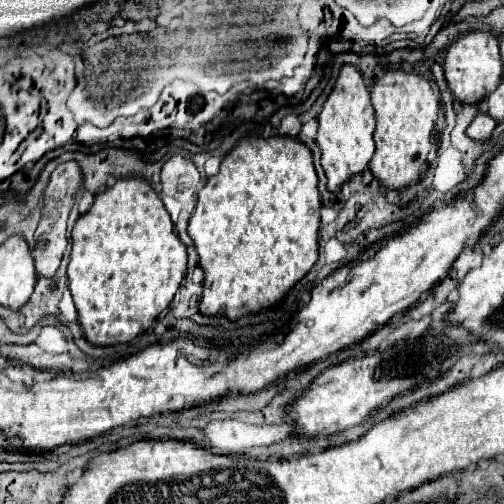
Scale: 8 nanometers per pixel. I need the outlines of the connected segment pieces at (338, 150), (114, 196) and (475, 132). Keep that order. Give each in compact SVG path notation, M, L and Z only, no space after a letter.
M351 64L341 66L339 78L323 104L317 122L319 122L319 130L315 142L321 150L321 166L327 176L327 188L335 192L353 174L361 174L375 152L375 142L373 142L375 118L369 102L369 88L355 66Z
M119 178L113 186L105 188L103 192L95 194L95 200L93 200L93 206L81 214L73 226L73 232L71 232L71 242L73 242L73 250L71 250L71 260L69 260L69 270L67 270L67 278L69 278L69 290L71 290L71 296L73 296L73 302L75 302L75 308L77 308L77 314L79 314L79 324L85 332L85 338L91 342L91 344L99 344L99 346L111 346L111 344L121 344L121 342L129 342L133 340L135 336L139 336L141 332L145 332L157 318L163 310L167 310L169 302L173 300L177 288L179 288L179 282L181 278L185 276L185 268L187 268L187 250L185 246L181 244L181 240L177 238L175 234L175 226L171 222L171 216L167 212L167 208L163 206L159 194L153 190L153 186L145 180L145 178Z
M479 112L479 114L473 118L473 122L469 124L467 136L471 136L473 140L485 140L485 138L491 136L493 128L495 128L495 120L491 120L489 114L481 114L481 112Z

